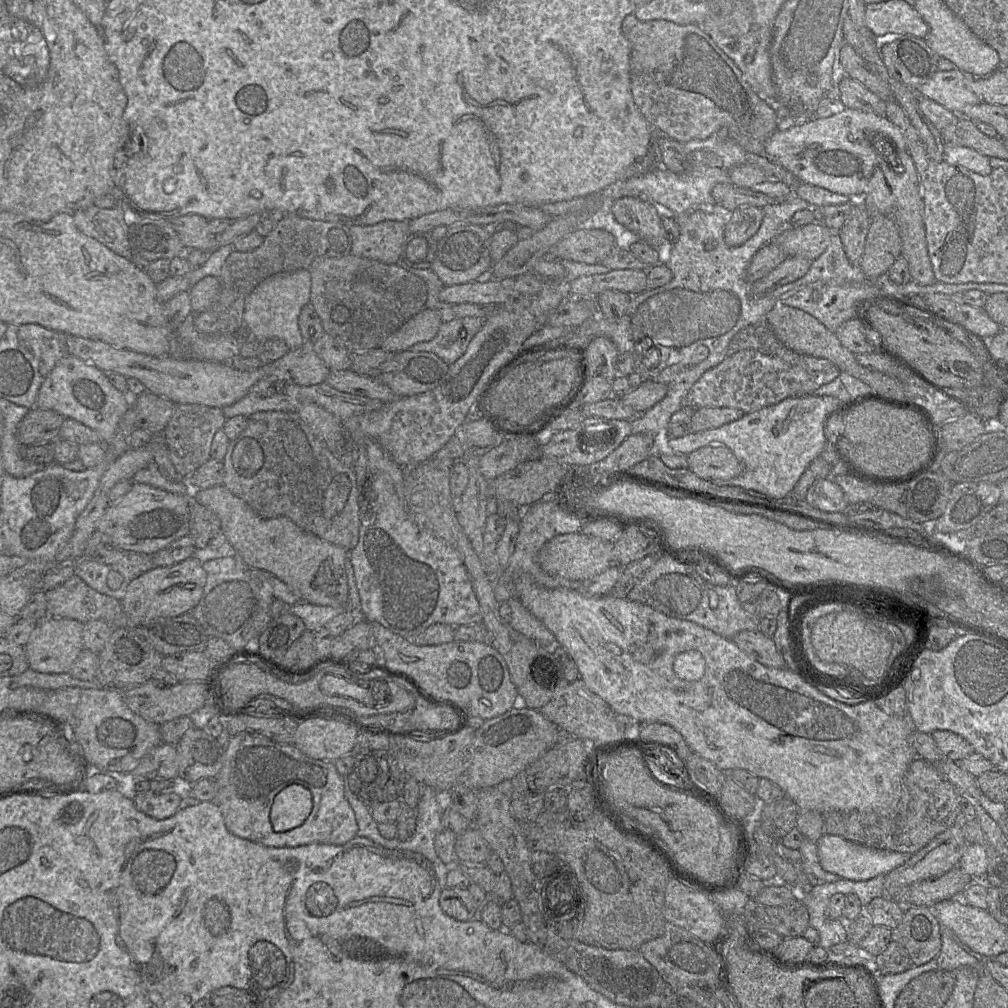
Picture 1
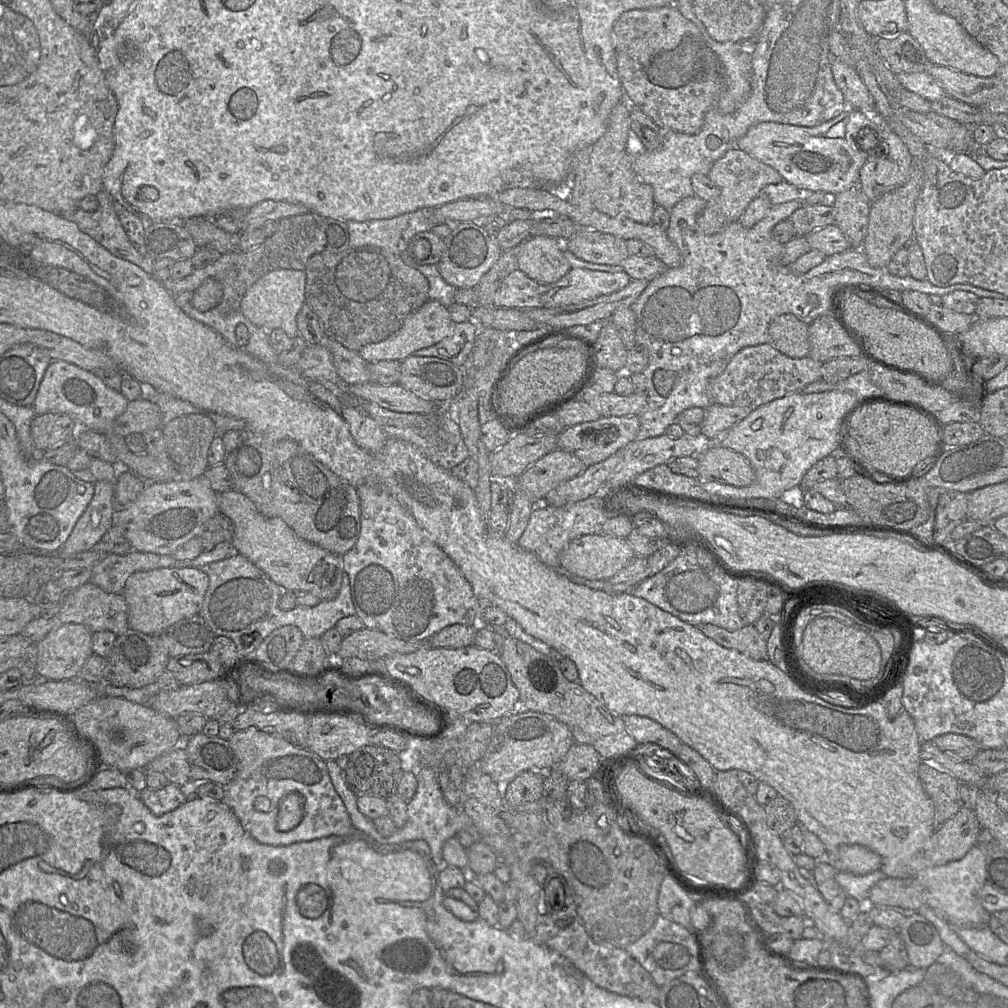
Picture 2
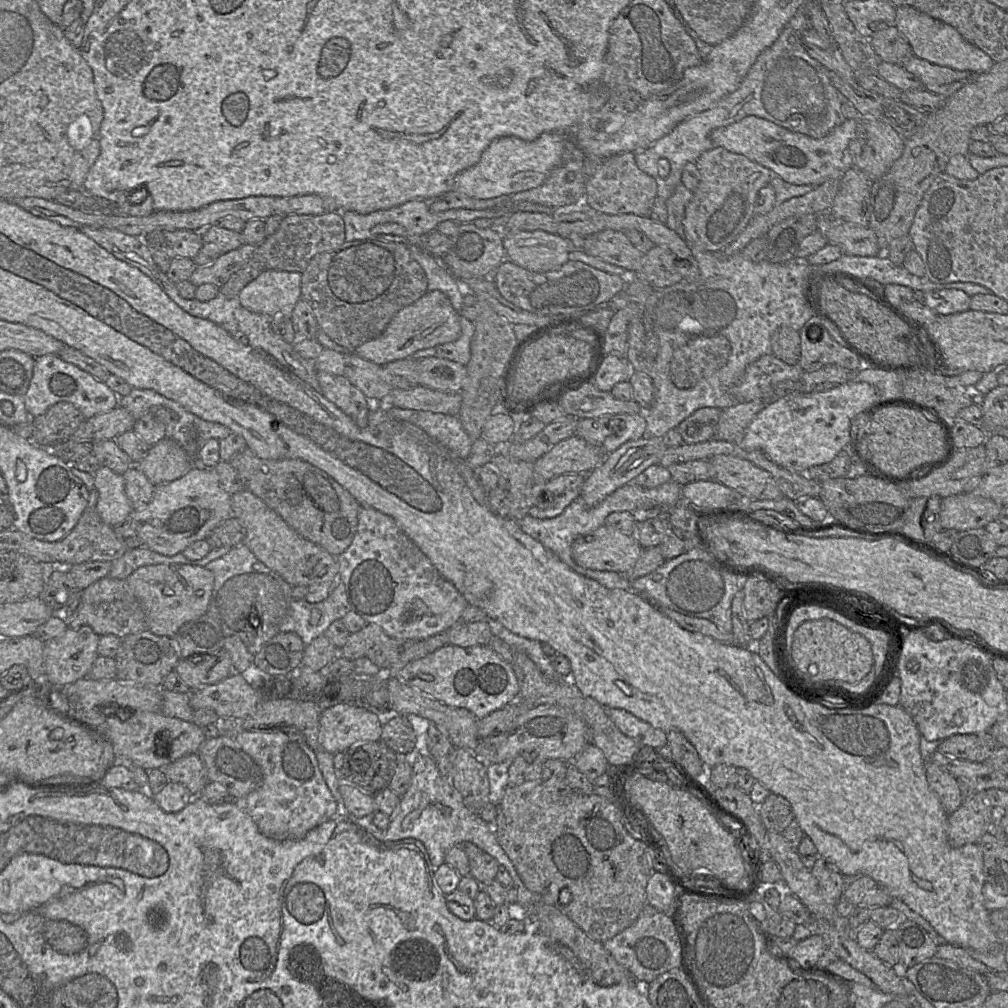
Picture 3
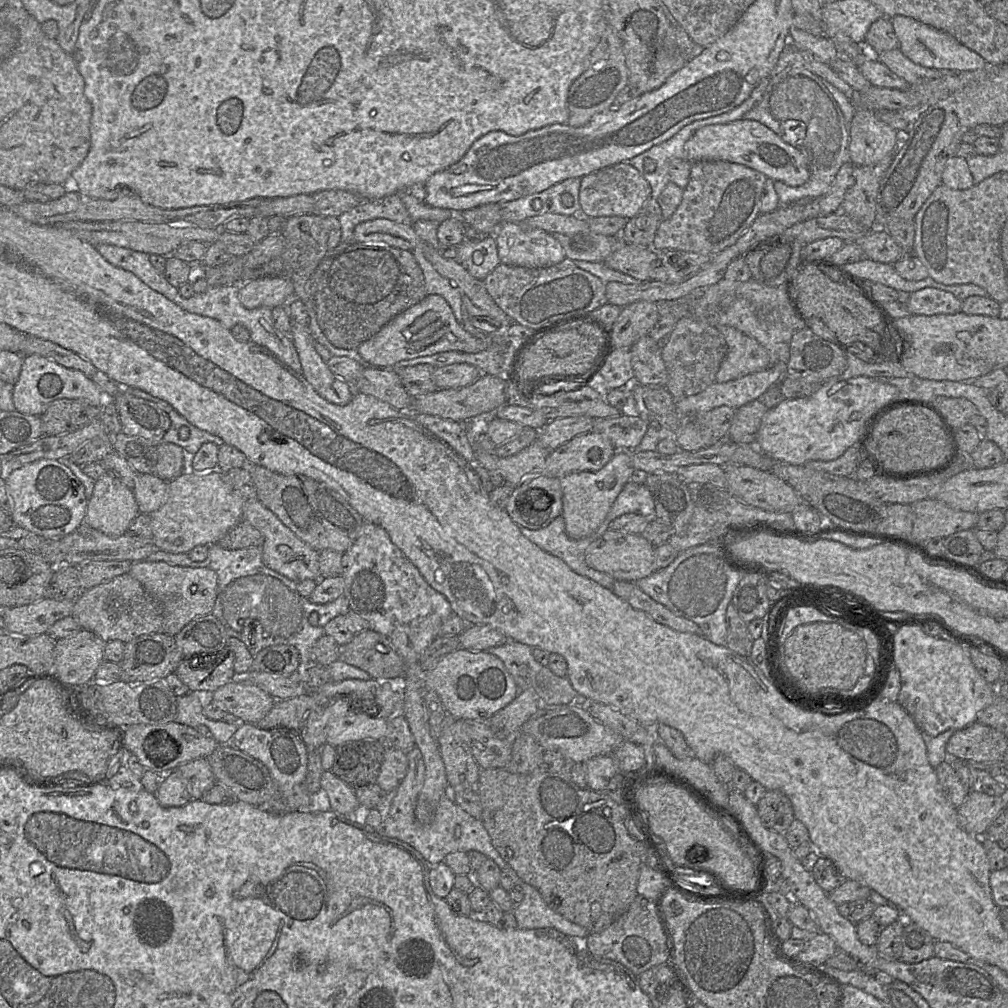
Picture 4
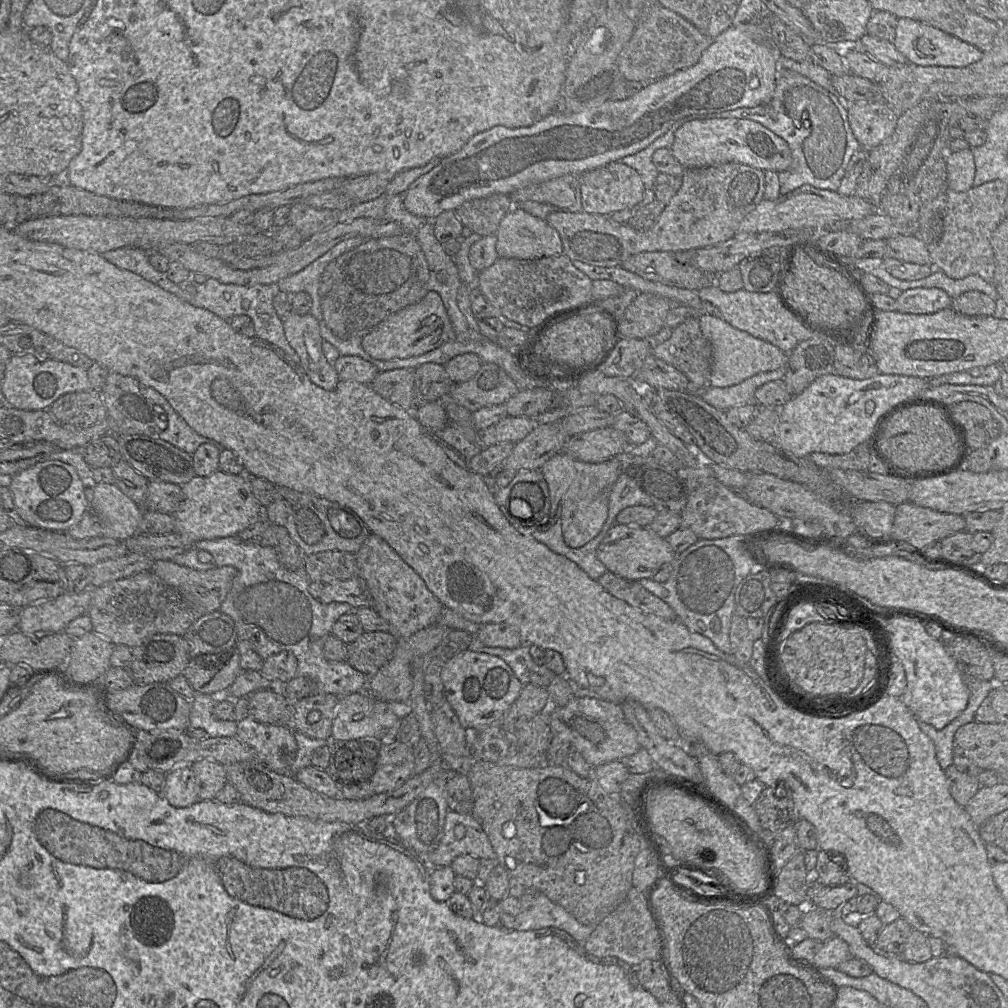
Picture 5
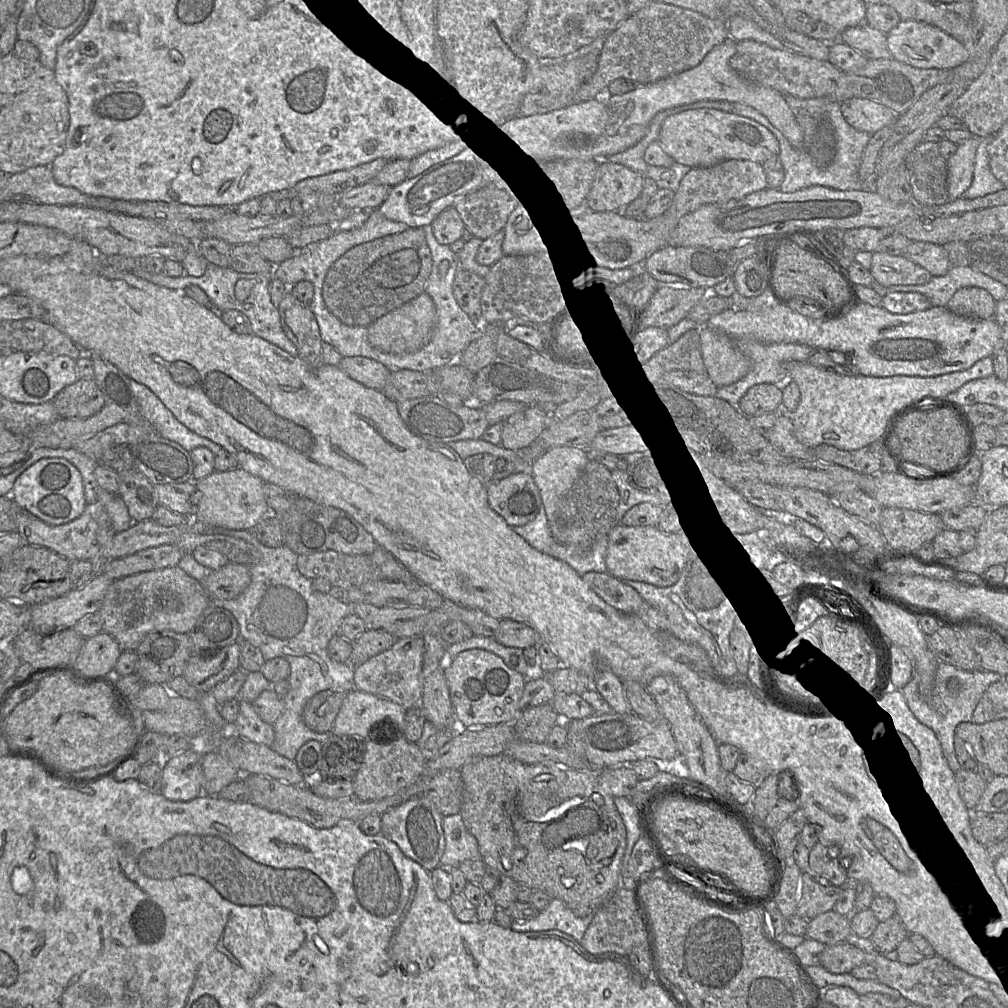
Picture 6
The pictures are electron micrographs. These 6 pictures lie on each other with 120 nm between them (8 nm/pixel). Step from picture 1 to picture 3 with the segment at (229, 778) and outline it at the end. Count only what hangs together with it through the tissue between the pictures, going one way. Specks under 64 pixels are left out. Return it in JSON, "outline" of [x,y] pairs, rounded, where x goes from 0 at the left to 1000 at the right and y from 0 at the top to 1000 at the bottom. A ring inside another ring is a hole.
{"outline":[[[295,723],[241,724],[232,734],[258,761],[260,775],[246,789],[231,794],[251,813],[261,828],[277,834],[297,832],[334,809],[335,798],[319,770],[313,744],[305,739]]]}

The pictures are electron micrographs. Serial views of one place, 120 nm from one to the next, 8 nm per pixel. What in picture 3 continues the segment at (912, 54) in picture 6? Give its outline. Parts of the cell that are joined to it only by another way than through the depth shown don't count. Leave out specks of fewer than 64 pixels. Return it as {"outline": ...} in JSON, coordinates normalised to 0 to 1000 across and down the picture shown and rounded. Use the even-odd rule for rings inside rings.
{"outline":[[[889,7],[888,27],[901,41],[906,55],[925,63],[971,73],[983,68],[987,63],[977,52],[957,40],[946,27],[907,7]]]}

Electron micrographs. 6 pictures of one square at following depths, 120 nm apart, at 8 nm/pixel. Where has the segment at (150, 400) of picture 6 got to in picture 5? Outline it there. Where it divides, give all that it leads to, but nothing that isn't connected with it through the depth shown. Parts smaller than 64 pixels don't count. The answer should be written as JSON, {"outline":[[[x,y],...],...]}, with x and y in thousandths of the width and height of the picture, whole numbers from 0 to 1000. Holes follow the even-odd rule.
{"outline":[[[139,382],[139,389],[154,402],[162,406],[166,414],[166,424],[157,434],[172,442],[191,451],[199,440],[209,440],[217,446],[223,445],[216,438],[201,434],[192,428],[169,403],[167,398],[154,386]]]}

